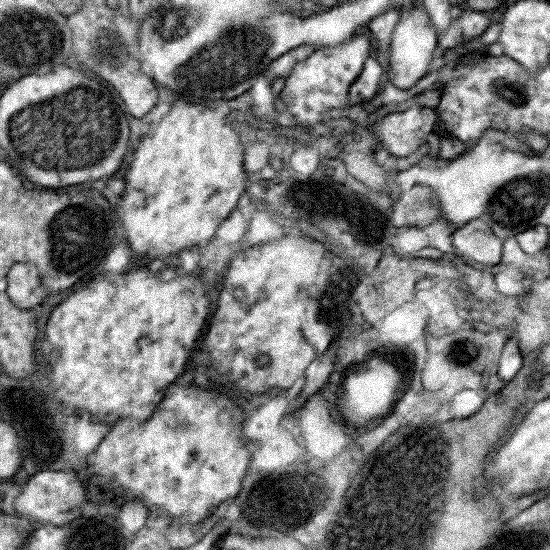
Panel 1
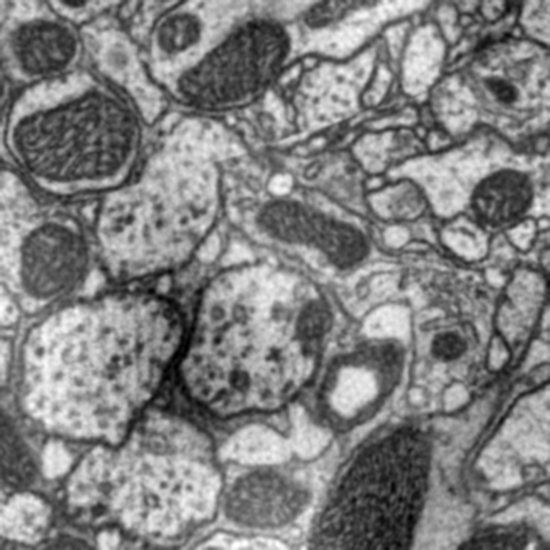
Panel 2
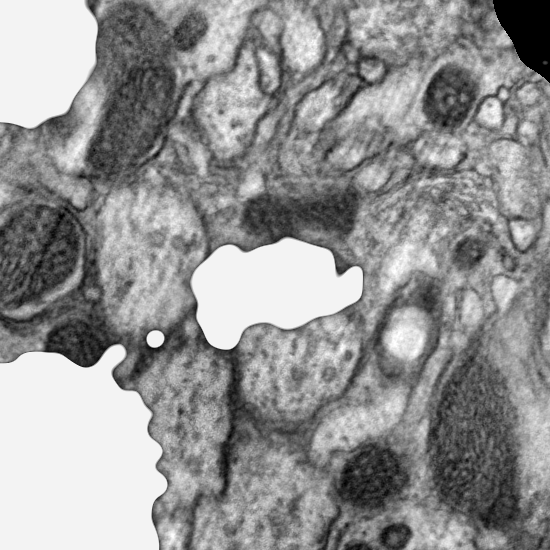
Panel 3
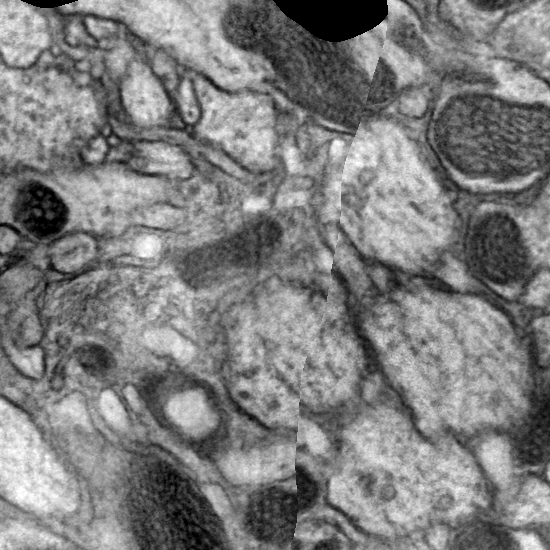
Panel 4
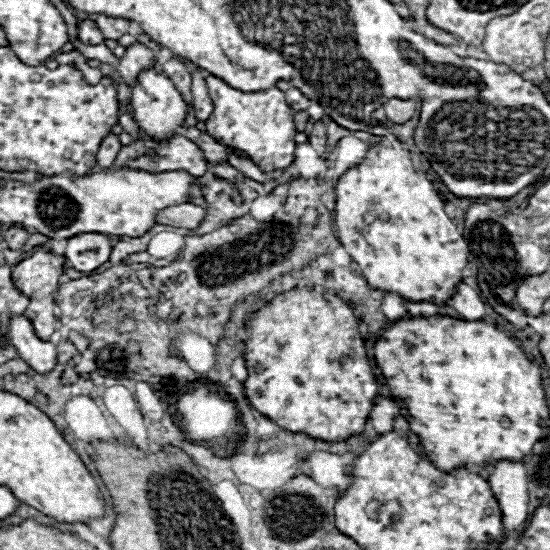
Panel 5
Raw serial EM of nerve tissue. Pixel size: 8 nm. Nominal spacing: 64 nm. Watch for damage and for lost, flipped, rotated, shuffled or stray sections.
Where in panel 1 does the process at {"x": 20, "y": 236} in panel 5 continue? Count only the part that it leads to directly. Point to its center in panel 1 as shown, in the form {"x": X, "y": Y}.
{"x": 534, "y": 240}

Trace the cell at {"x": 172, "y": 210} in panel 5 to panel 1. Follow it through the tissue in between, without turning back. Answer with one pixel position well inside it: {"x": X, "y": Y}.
{"x": 419, "y": 206}

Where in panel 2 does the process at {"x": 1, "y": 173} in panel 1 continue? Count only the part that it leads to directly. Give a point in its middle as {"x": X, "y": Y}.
{"x": 37, "y": 259}

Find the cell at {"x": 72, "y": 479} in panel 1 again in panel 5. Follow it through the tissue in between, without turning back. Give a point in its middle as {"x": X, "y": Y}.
{"x": 547, "y": 535}

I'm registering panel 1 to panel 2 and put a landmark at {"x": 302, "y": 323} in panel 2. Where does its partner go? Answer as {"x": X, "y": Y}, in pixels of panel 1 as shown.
{"x": 324, "y": 304}

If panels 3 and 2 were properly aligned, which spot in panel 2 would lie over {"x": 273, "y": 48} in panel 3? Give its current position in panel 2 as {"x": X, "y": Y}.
{"x": 392, "y": 66}

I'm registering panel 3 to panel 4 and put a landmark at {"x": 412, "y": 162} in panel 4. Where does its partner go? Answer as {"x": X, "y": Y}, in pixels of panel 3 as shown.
{"x": 109, "y": 247}

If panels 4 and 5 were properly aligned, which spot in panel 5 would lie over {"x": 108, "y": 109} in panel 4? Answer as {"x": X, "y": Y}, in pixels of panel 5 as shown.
{"x": 119, "y": 106}

